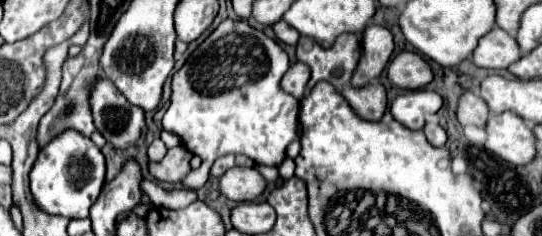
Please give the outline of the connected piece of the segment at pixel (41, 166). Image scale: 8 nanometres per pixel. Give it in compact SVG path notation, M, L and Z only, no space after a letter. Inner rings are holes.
M61 132L57 140L51 140L39 150L39 156L31 170L31 192L35 204L49 212L69 212L69 218L87 218L91 204L97 200L105 182L105 156L81 132Z

